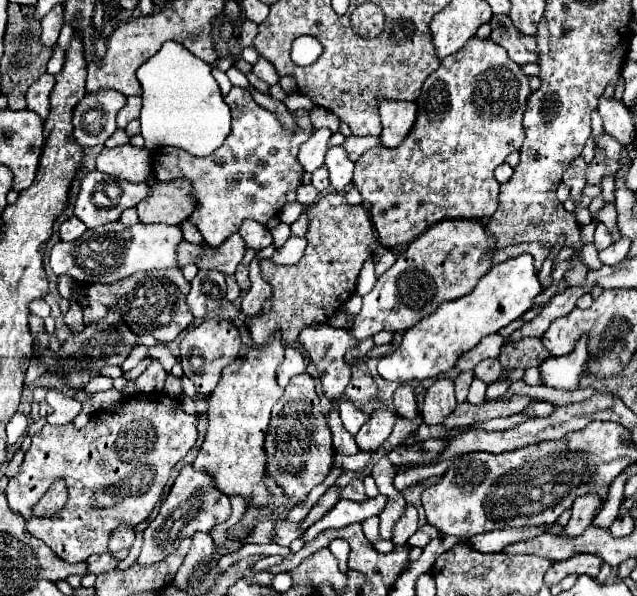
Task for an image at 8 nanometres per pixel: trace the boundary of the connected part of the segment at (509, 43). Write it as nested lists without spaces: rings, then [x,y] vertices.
[[[493,16],[491,18],[491,40],[503,46],[509,58],[517,64],[537,62],[537,40],[535,36],[523,36],[511,22],[509,16]]]

